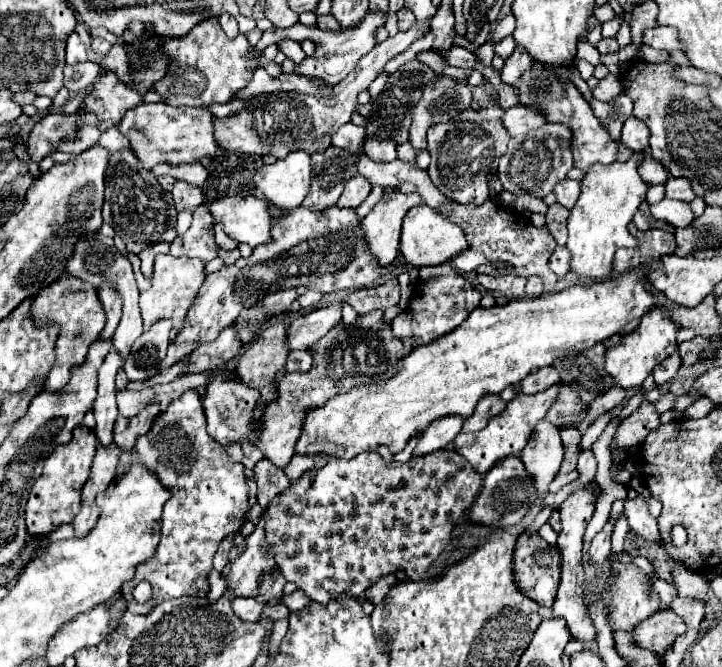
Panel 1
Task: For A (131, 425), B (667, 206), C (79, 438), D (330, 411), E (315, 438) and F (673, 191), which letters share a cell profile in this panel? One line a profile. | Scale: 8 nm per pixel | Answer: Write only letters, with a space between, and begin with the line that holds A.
A
B
C
D E
F

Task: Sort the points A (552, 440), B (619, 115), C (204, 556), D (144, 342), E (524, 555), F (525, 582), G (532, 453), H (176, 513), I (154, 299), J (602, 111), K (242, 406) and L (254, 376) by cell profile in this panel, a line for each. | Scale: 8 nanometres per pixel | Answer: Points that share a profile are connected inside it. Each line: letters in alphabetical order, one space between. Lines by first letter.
A G
B J
C H
D
E F
I
K
L

